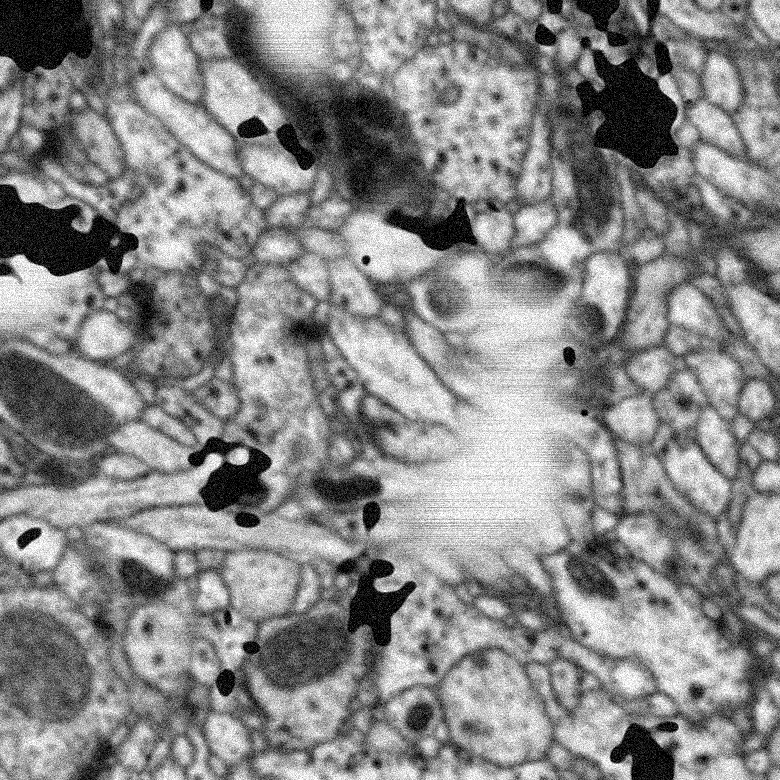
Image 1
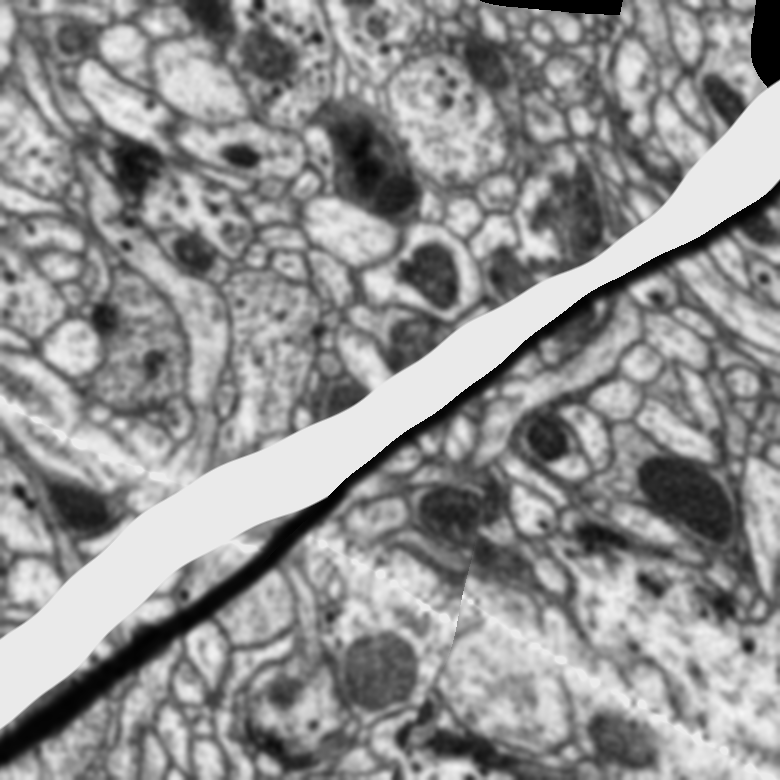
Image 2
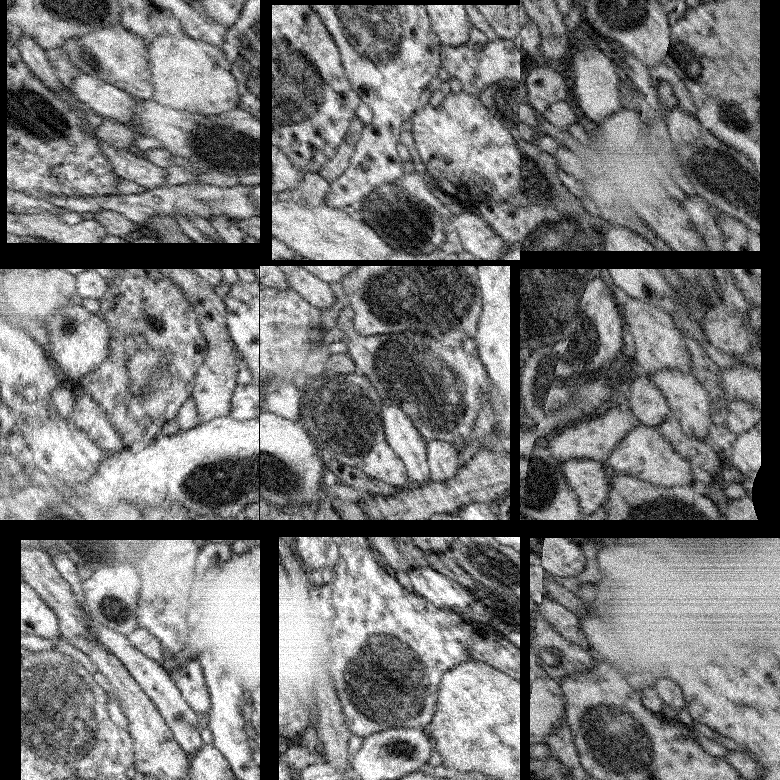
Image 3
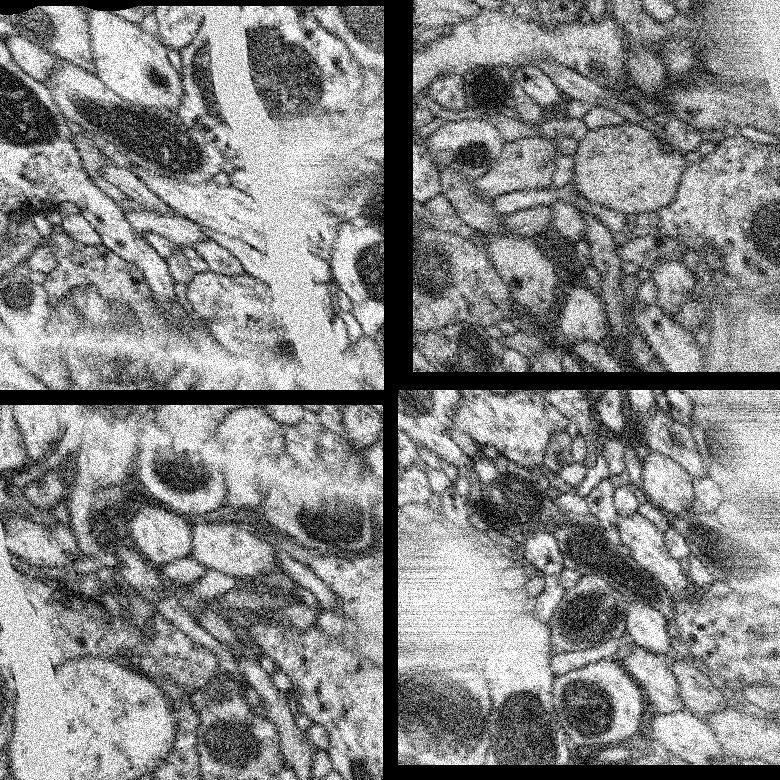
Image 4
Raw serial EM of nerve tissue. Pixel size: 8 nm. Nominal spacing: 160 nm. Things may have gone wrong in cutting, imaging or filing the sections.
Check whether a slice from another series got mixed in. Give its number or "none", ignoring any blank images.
none

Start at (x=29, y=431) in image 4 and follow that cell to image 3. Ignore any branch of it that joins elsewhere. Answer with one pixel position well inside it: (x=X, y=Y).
(x=410, y=446)

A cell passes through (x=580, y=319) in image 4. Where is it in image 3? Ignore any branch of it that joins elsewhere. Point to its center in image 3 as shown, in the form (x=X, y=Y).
(x=209, y=771)

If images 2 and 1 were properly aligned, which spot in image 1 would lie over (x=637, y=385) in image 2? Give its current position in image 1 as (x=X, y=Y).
(x=647, y=410)

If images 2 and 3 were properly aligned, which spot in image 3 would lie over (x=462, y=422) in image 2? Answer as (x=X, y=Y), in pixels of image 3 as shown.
(x=457, y=454)

